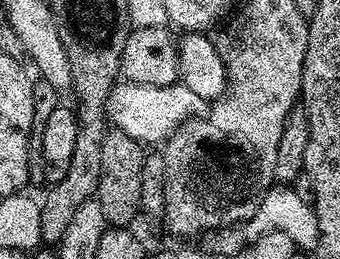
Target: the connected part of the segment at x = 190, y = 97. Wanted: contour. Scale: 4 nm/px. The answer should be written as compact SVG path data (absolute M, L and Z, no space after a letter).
M118 83L108 96L106 117L115 128L130 135L130 139L141 142L145 146L152 145L148 147L156 147L167 142L176 128L189 120L190 115L203 114L205 109L206 102L198 95L194 95L194 91L190 91L190 87L182 83L166 87Z

